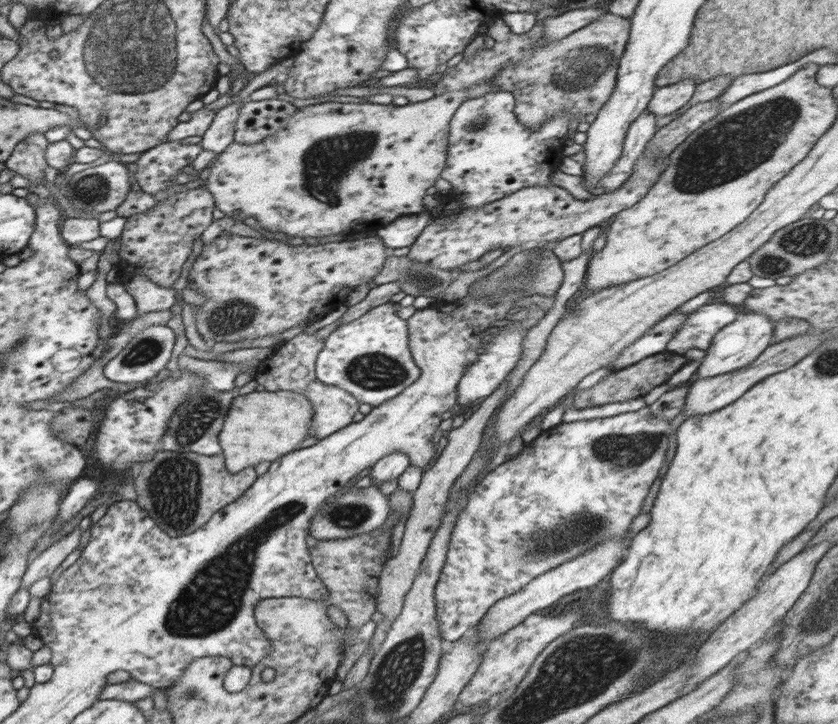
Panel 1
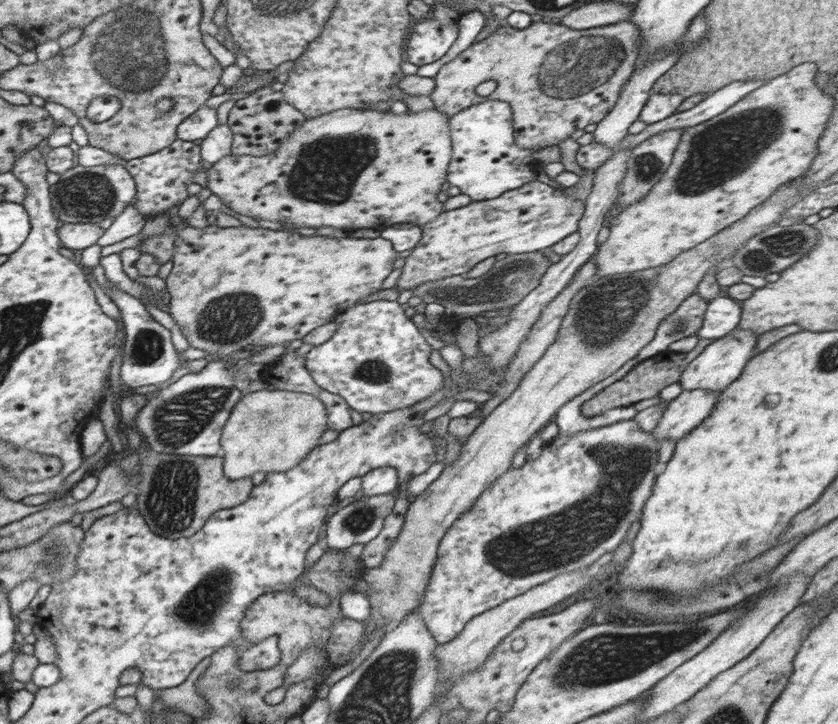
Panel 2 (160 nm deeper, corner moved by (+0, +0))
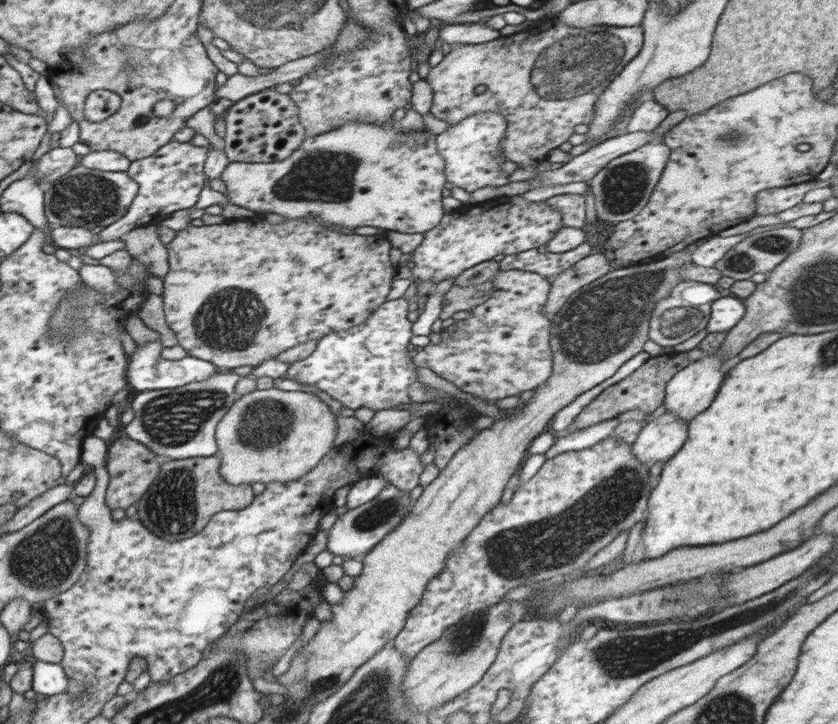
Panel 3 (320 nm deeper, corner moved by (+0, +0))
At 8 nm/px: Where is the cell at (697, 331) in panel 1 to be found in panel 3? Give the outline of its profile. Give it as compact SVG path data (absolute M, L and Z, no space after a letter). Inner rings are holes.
M724 296L716 299L711 306L711 317L707 323L708 333L728 332L745 315L742 298Z

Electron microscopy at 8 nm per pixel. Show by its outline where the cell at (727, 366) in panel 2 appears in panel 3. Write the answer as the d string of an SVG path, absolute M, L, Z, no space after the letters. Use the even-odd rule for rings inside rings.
M715 352L715 354L701 358L689 364L686 368L680 369L680 372L677 372L667 382L665 388L666 396L663 400L666 409L670 410L670 413L674 413L676 419L688 422L692 421L695 416L700 415L700 413L710 407L710 404L714 401L714 397L718 394L720 385L724 382L728 368L734 362L735 359L725 358L723 354Z

